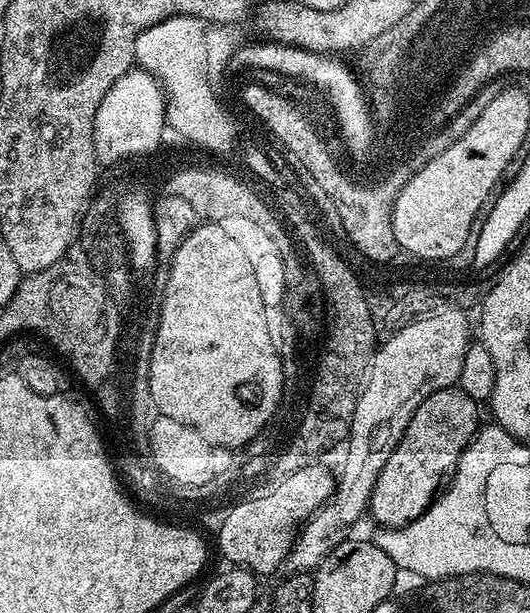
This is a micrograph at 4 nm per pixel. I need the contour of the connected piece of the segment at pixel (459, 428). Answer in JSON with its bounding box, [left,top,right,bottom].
[369,386,481,527]

